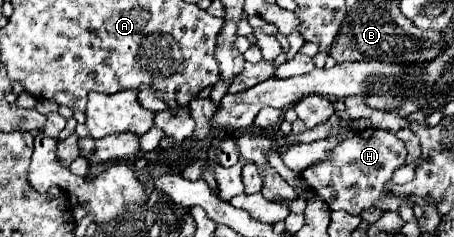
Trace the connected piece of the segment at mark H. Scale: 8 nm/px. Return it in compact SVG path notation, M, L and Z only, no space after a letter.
M364 130L356 138L340 142L326 160L306 168L302 172L304 182L314 194L324 198L332 210L344 210L348 214L362 214L368 208L398 210L400 196L384 192L384 184L406 162L406 148L392 130Z

